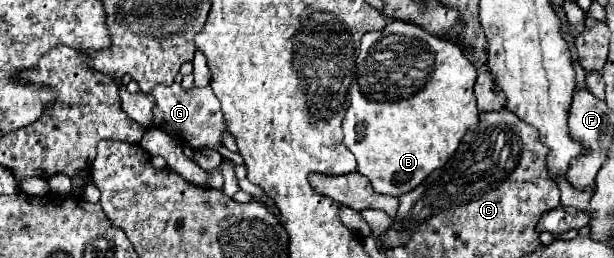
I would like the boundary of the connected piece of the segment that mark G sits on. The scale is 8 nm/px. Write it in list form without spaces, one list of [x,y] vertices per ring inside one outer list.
[[[173,82],[171,86],[159,84],[149,94],[155,96],[153,120],[151,120],[153,128],[167,132],[171,138],[177,138],[181,144],[189,144],[189,148],[193,150],[201,150],[203,146],[219,150],[219,146],[223,146],[223,134],[229,130],[223,112],[219,108],[219,100],[213,94],[211,86],[193,86],[185,90],[181,84]]]

